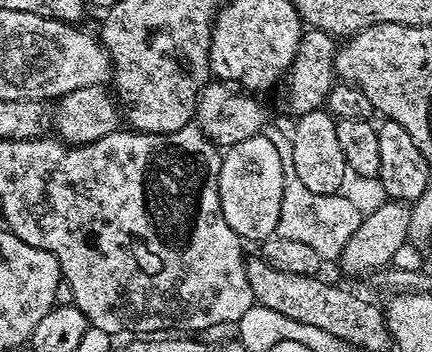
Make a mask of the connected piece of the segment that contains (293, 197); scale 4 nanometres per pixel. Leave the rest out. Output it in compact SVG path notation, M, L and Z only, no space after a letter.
M263 124L260 130L261 136L266 137L276 148L280 156L280 165L284 174L281 199L280 219L277 221L276 235L286 239L299 239L300 243L307 243L324 261L337 260L343 251L345 243L352 237L352 231L359 226L362 211L342 193L322 195L308 191L296 174L294 160L292 158L292 139L278 127Z

